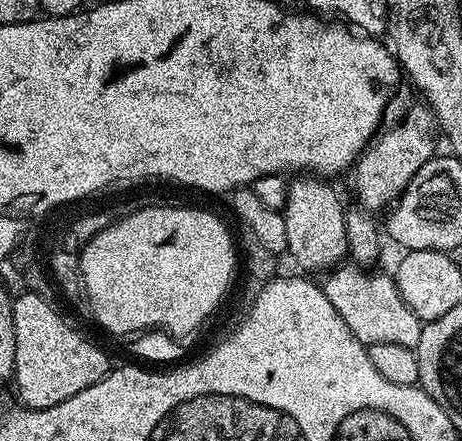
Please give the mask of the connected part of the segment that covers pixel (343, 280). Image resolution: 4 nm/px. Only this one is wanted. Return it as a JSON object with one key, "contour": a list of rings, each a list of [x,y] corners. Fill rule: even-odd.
{"contour":[[[338,265],[324,276],[323,290],[327,301],[331,301],[331,305],[335,305],[335,313],[339,313],[339,317],[343,317],[343,321],[347,325],[347,329],[351,329],[351,333],[355,333],[355,337],[363,344],[375,345],[403,345],[404,347],[417,348],[419,345],[419,337],[423,321],[414,311],[407,305],[407,301],[403,301],[403,297],[399,293],[396,281],[392,274],[372,275],[372,270],[359,267],[356,265]]]}

